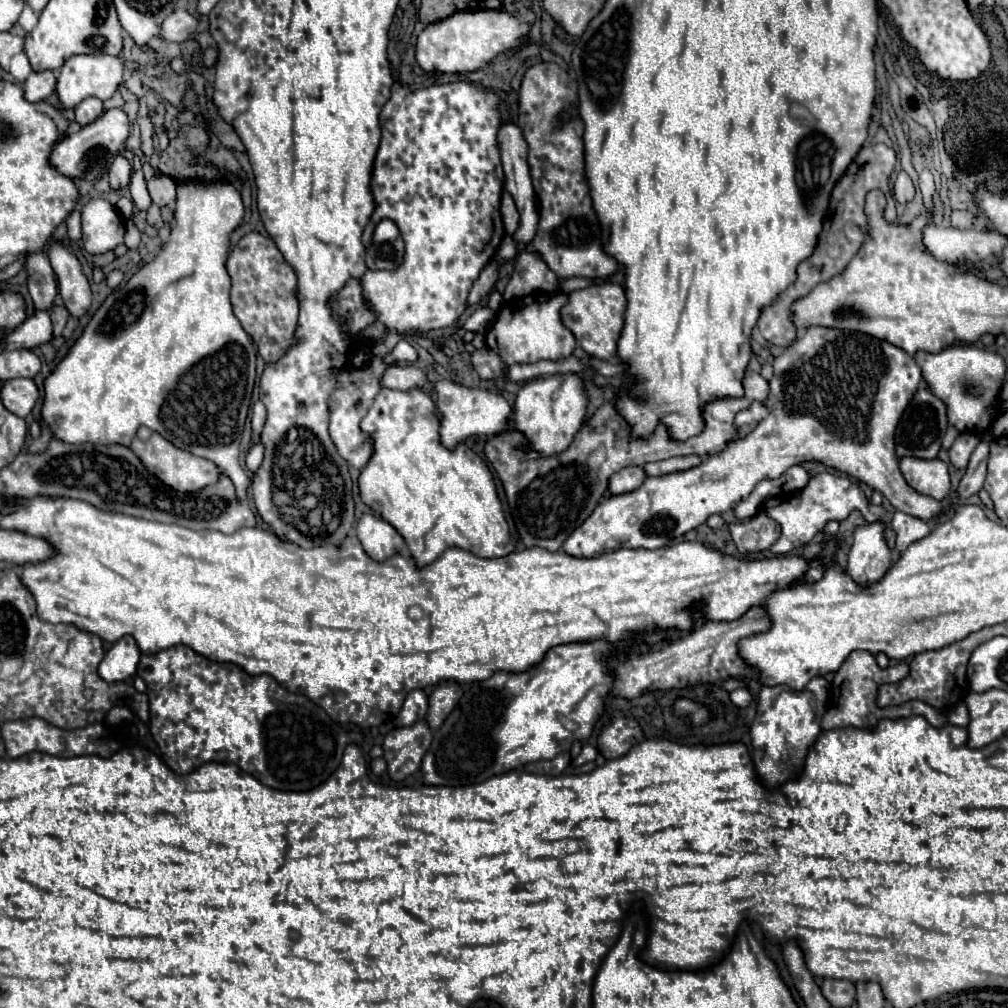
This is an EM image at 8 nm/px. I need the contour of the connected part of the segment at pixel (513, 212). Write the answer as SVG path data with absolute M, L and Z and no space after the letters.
M508 192L502 194L502 220L504 220L504 228L506 228L506 234L514 234L514 230L518 228L518 210L514 206L514 200Z

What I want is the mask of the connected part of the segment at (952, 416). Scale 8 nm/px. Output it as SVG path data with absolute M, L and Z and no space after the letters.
M954 344L938 354L918 350L916 362L922 370L922 378L928 382L930 392L946 402L948 422L954 428L960 432L966 430L982 434L992 426L992 420L998 416L994 400L998 398L1006 378L1006 364L1000 354L986 348L976 348L972 344Z

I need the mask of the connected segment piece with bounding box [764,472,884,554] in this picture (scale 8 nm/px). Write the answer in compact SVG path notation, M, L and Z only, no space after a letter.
M820 472L816 476L810 478L810 484L800 490L796 496L780 502L774 508L766 508L764 512L776 520L782 526L782 536L770 546L770 550L774 554L786 554L794 548L800 548L804 544L808 544L830 520L844 520L852 510L862 512L862 516L866 518L866 522L876 522L882 518L882 506L874 506L872 502L866 500L862 488L846 476L834 476L830 472Z

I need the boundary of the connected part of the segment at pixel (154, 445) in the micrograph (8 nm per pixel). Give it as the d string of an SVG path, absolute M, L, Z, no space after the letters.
M152 434L148 440L140 440L140 438L134 438L132 444L130 444L130 450L142 460L142 464L156 476L160 478L166 486L178 490L178 492L198 492L214 482L218 482L218 476L220 476L220 470L214 462L206 460L206 458L198 458L190 452L184 452L180 448L176 448L174 444L170 444L168 440L164 440L160 434Z

